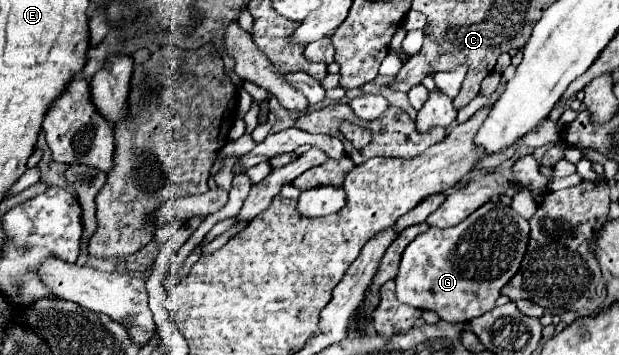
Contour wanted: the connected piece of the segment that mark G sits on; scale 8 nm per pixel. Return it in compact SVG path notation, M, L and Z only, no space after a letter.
M489 200L477 208L467 220L451 228L429 228L419 234L403 252L397 282L397 298L409 306L421 310L433 310L445 322L469 322L491 310L499 298L499 290L515 276L525 248L529 242L529 222L515 214L509 206Z

